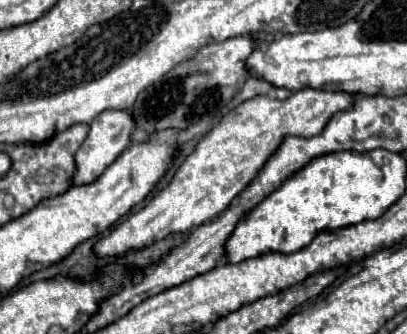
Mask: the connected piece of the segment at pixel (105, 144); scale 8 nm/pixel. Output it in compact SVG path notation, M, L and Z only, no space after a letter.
M106 110L99 114L90 124L86 140L76 152L76 174L74 184L90 184L94 182L104 168L118 158L118 154L128 147L132 140L134 118L131 114L121 110Z

